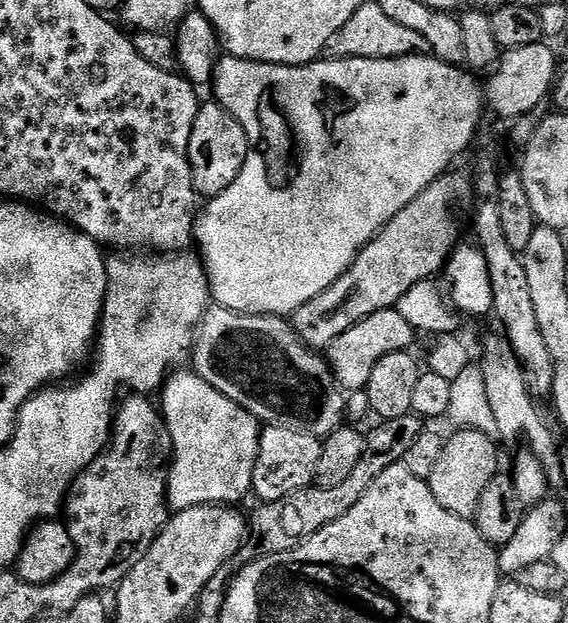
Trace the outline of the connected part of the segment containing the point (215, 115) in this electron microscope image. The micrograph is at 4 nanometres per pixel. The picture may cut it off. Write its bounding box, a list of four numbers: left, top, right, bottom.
[188,101,250,200]

